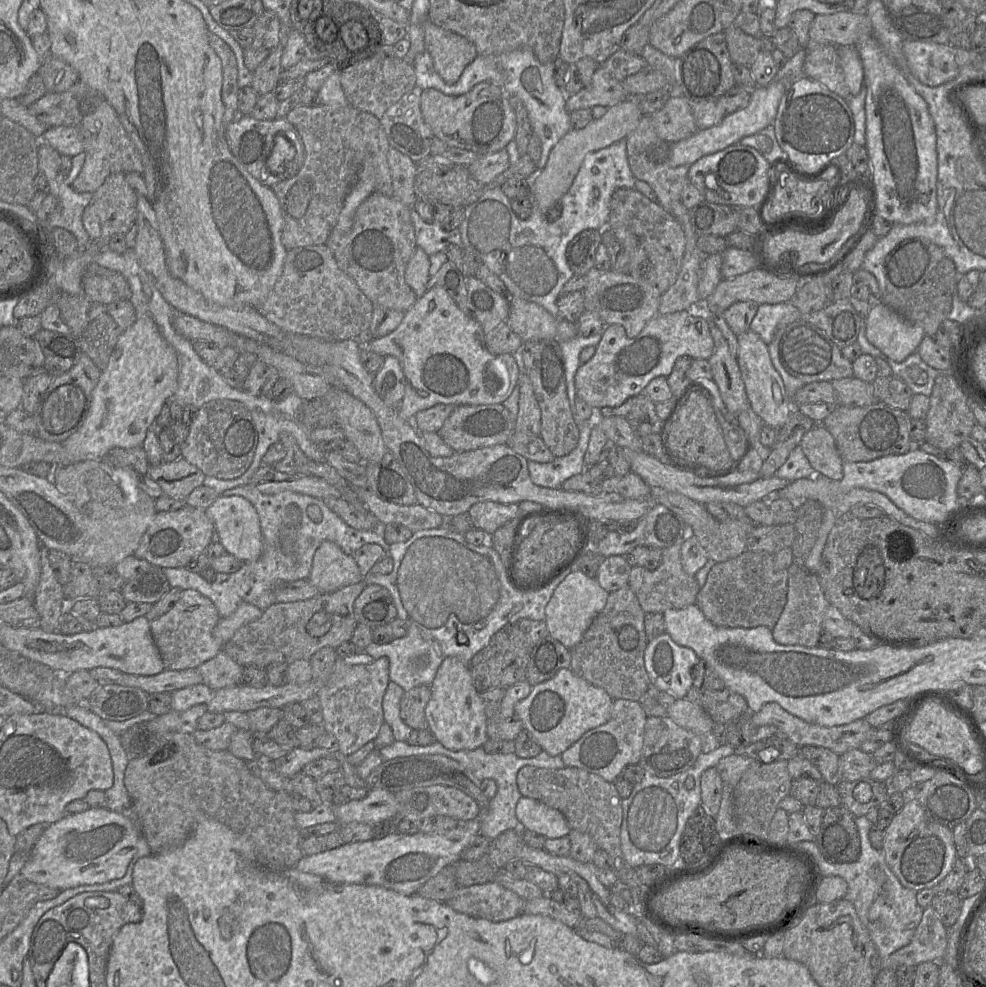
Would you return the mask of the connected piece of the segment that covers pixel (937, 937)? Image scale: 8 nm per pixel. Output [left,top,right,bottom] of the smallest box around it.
[881,906,947,969]

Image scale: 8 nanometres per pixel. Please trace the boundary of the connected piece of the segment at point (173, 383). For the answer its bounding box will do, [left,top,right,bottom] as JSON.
[62,316,179,465]

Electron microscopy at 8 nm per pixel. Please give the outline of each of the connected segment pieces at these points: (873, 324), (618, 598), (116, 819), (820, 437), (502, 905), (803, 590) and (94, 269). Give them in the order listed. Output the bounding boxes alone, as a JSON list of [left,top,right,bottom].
[[866,303,924,362],[570,585,650,701],[20,808,140,890],[800,424,843,481],[445,881,525,922],[772,562,830,647],[83,262,132,304]]

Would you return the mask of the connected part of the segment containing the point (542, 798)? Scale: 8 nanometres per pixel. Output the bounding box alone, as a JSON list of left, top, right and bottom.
[517,766,627,884]

